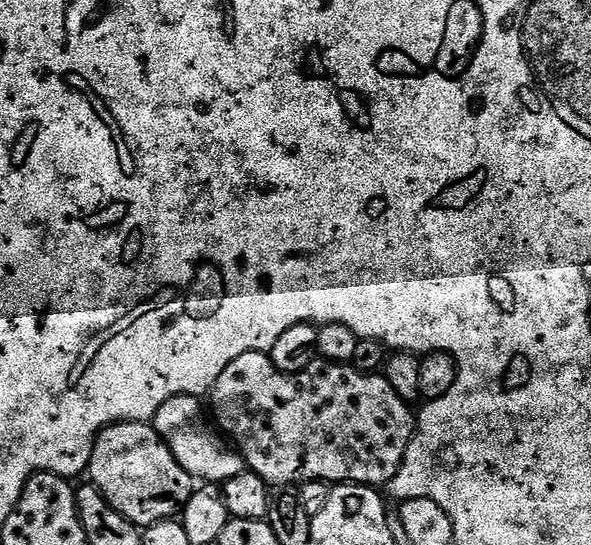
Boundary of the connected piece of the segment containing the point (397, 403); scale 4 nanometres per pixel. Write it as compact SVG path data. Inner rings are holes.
M265 351L246 352L238 356L238 360L226 364L222 376L212 385L211 398L210 414L215 425L225 435L232 434L231 441L244 457L247 469L262 476L272 488L288 488L306 482L356 482L360 486L387 487L416 433L417 415L413 407L390 388L383 373L363 374L355 366L342 362L317 360L302 372L284 374L274 368Z

